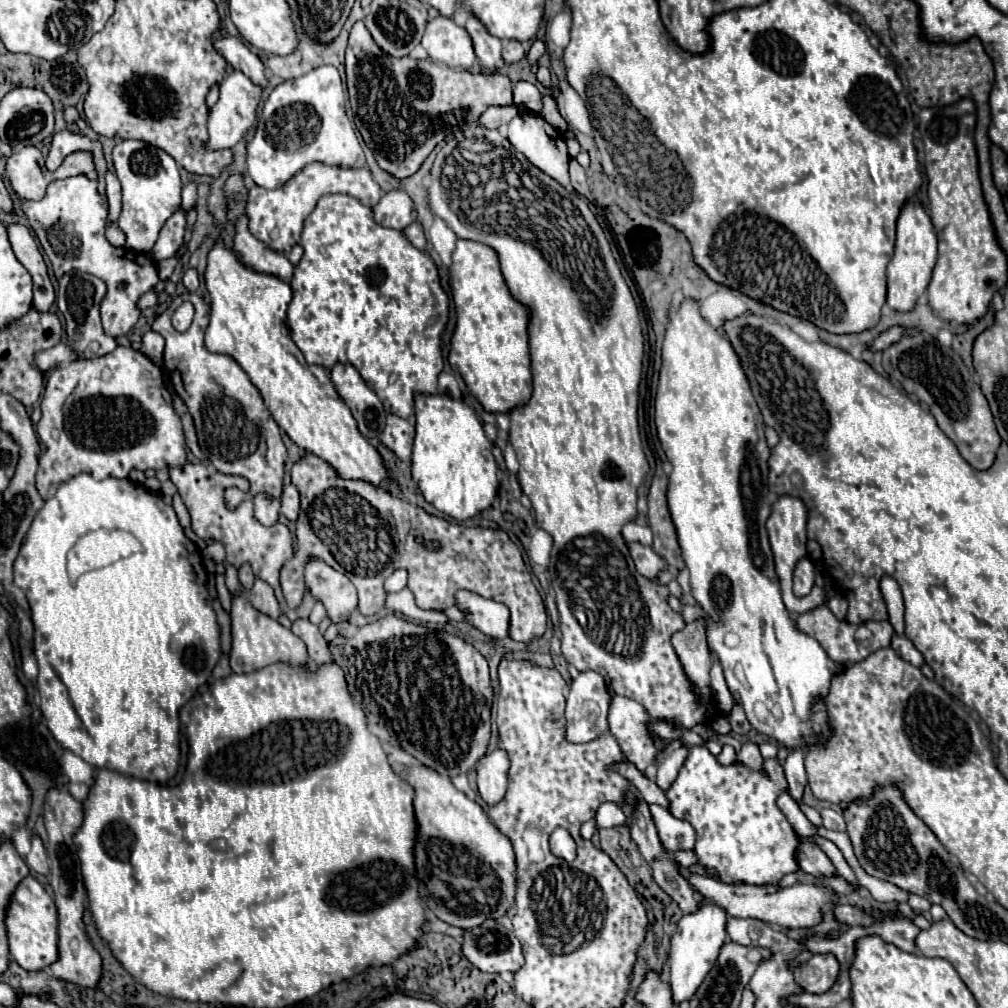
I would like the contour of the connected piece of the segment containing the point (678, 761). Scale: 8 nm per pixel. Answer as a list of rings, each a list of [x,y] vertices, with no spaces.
[[[670,742],[670,748],[666,748],[666,752],[662,752],[658,764],[656,764],[656,784],[666,790],[672,780],[676,778],[676,774],[680,772],[684,760],[688,756],[688,746],[686,744],[680,744],[678,748],[674,746],[674,742]]]

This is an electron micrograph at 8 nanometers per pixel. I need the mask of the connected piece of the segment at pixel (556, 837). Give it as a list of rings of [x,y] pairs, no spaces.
[[[564,828],[554,830],[550,836],[550,850],[554,856],[558,856],[566,862],[572,862],[576,856],[576,844],[574,844],[570,832],[566,832]]]

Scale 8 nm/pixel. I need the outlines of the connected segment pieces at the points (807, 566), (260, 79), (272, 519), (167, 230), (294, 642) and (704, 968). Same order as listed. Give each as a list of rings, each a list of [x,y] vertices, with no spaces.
[[[804,556],[794,568],[794,588],[792,588],[794,594],[806,596],[814,586],[814,578],[816,578],[816,568],[814,568],[812,560],[808,556]]]
[[[218,30],[214,32],[214,48],[226,58],[230,66],[234,66],[234,70],[244,72],[256,86],[266,88],[268,80],[264,62],[240,38],[234,38],[228,32]]]
[[[268,494],[254,496],[254,516],[260,524],[264,524],[264,526],[276,524],[278,514],[280,514],[280,502],[276,498],[270,498]]]
[[[178,210],[166,220],[164,228],[160,230],[160,236],[152,248],[154,260],[158,262],[158,260],[172,258],[184,242],[184,232],[186,232],[186,218],[184,218],[184,212]]]
[[[236,596],[232,600],[232,650],[230,650],[230,666],[236,674],[254,672],[260,668],[266,668],[276,662],[286,662],[292,666],[306,666],[308,664],[308,652],[306,644],[292,634],[292,630],[280,626],[278,620],[272,620],[270,616],[258,612],[254,606],[250,606],[242,596]]]
[[[702,902],[698,912],[686,914],[678,922],[678,930],[670,940],[670,990],[674,1004],[682,1004],[694,996],[710,968],[714,966],[718,952],[726,938],[726,912],[716,904]]]

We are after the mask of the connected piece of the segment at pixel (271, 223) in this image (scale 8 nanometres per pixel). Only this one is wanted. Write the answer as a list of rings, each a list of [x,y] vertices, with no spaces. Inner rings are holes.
[[[314,162],[306,166],[300,174],[288,180],[282,188],[266,190],[256,184],[248,188],[246,216],[250,234],[268,244],[270,248],[278,248],[278,252],[290,252],[294,244],[300,242],[304,220],[316,208],[316,202],[326,194],[348,194],[360,200],[364,206],[374,206],[380,200],[380,186],[374,182],[368,168],[346,168],[346,166],[326,166],[322,162]]]

